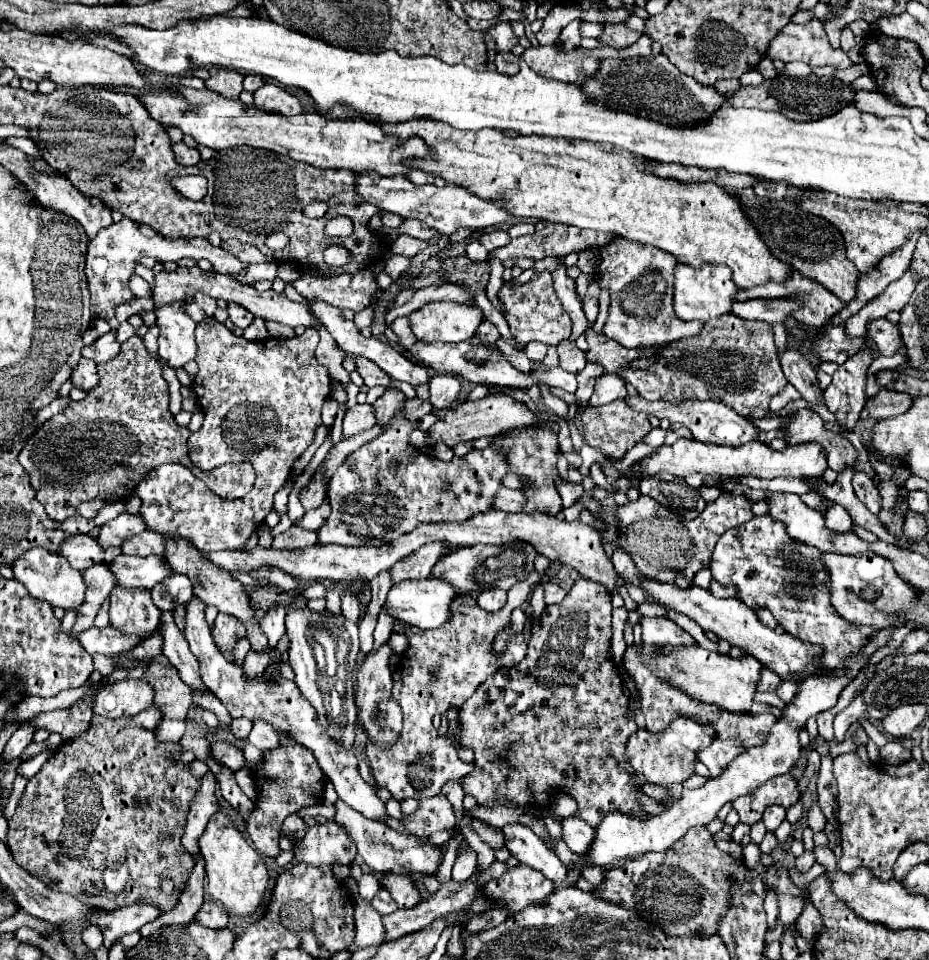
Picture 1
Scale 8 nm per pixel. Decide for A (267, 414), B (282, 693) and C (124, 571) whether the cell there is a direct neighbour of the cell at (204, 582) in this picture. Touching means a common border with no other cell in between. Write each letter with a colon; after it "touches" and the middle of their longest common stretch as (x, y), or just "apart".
A: touches (190, 542)
B: touches (200, 600)
C: touches (168, 562)

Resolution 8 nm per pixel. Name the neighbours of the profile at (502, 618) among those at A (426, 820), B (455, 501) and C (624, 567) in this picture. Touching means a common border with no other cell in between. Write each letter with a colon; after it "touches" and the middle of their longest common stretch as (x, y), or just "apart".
A: touches (429, 797)
B: apart
C: apart

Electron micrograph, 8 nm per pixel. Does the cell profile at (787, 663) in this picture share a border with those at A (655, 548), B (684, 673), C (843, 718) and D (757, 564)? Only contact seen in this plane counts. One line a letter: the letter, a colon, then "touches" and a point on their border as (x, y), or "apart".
A: touches (654, 578)
B: touches (756, 658)
C: apart
D: touches (807, 643)

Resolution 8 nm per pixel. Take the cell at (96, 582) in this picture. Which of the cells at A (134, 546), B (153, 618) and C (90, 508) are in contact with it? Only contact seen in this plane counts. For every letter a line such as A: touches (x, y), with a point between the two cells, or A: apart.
A: apart
B: touches (111, 590)
C: apart

